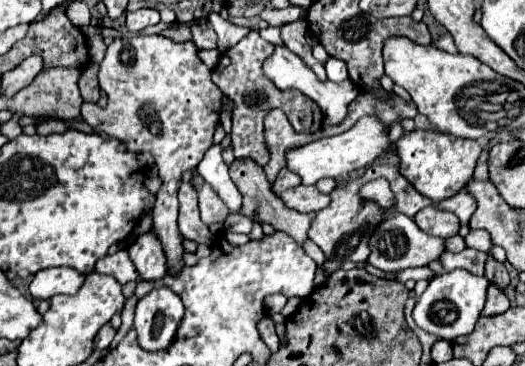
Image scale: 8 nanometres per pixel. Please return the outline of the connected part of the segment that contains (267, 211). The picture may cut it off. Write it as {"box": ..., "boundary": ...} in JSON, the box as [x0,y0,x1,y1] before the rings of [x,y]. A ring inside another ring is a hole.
{"box":[230,160,314,244],"boundary":[[[234,160],[234,164],[230,166],[230,176],[232,176],[234,184],[238,186],[238,190],[242,194],[242,206],[238,210],[240,214],[250,216],[254,222],[268,222],[268,224],[272,224],[276,230],[290,234],[298,244],[302,244],[308,238],[306,232],[310,228],[310,222],[314,220],[314,214],[298,214],[296,210],[286,208],[280,202],[280,198],[270,190],[266,174],[264,174],[264,170],[258,164],[254,164],[252,160]]]}

